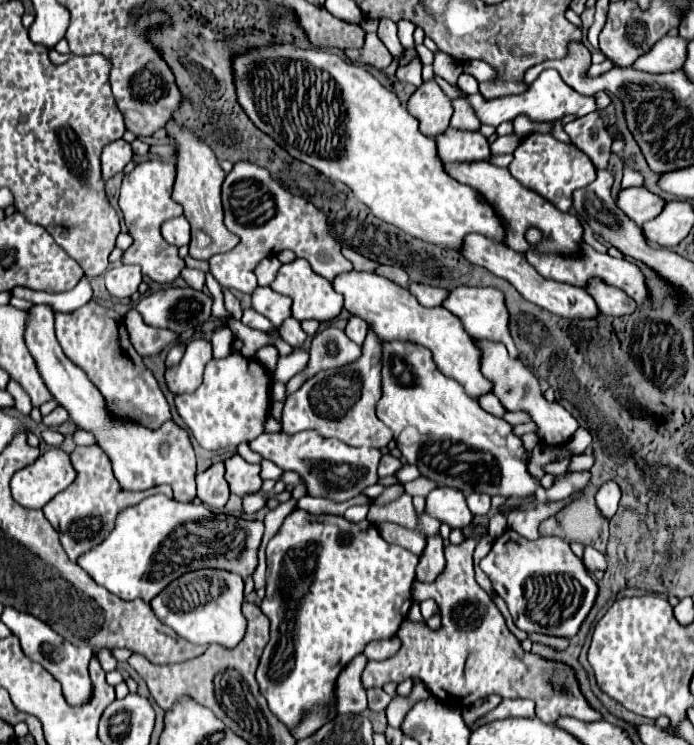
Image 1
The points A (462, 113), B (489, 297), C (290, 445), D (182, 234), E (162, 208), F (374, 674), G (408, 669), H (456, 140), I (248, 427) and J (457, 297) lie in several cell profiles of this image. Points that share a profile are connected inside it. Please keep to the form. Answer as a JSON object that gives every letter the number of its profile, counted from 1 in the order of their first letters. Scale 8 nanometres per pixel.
{"A":1,"B":2,"C":3,"D":4,"E":5,"F":6,"G":6,"H":7,"I":8,"J":2}

